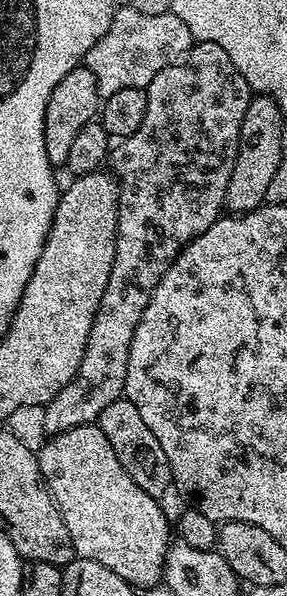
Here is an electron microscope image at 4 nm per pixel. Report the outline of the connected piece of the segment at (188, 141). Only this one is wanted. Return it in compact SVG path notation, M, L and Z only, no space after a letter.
M215 42L194 43L184 60L167 66L167 70L159 70L159 74L151 78L145 93L147 114L143 126L139 126L135 134L120 137L112 145L107 161L117 182L117 241L111 278L107 278L103 302L99 302L95 322L91 322L87 350L83 350L83 362L79 362L75 378L71 378L71 382L67 382L67 386L63 386L63 390L59 390L40 413L46 437L75 430L75 426L96 424L111 402L122 399L131 338L135 338L135 326L139 326L139 318L143 318L143 310L147 310L155 286L159 286L163 274L185 245L216 222L225 208L227 182L231 182L231 170L235 170L235 158L239 154L243 114L247 114L251 99L251 89L243 74L235 70L235 62L227 58L227 50L215 46Z

